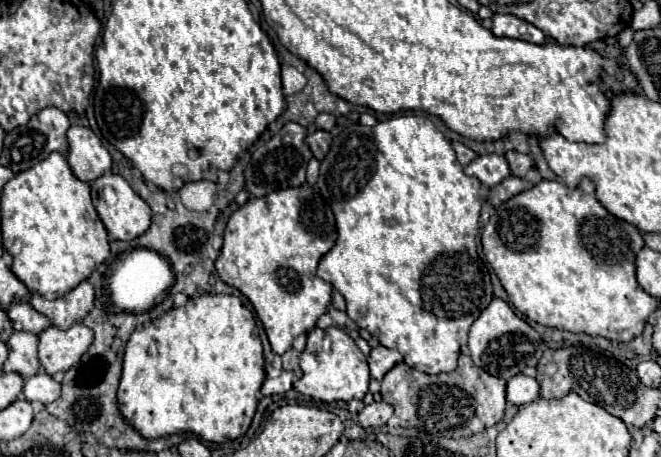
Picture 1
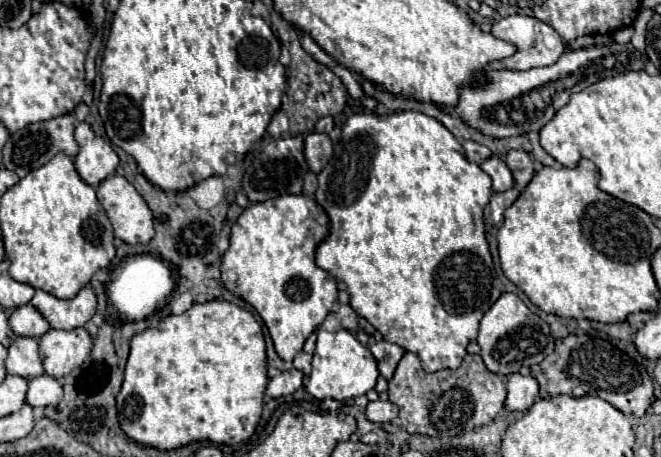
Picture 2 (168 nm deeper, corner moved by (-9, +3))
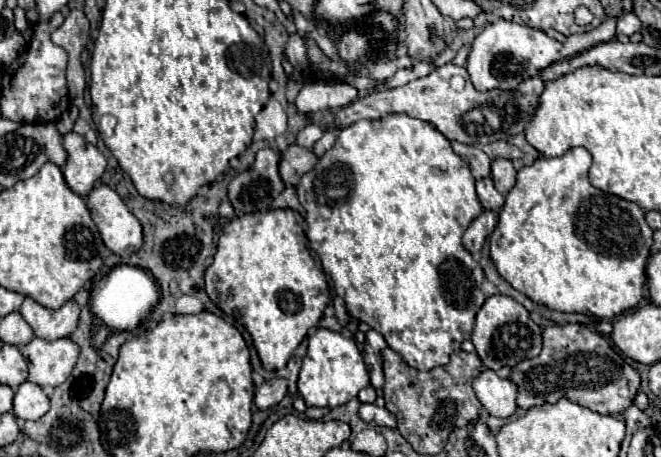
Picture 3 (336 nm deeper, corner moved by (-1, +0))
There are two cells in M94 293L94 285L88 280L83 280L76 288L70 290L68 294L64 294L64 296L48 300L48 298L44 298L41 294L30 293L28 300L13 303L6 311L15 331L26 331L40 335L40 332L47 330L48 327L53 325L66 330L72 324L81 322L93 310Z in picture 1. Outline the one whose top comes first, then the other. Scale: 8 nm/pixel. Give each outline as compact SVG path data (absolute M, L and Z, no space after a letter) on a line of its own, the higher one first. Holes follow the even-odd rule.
M83 280L68 294L54 300L48 300L38 293L30 293L28 300L36 311L48 316L54 326L66 330L72 324L81 322L93 310L94 293L94 285L88 280Z
M29 300L13 303L6 311L15 331L26 331L40 335L40 332L53 326L50 318L36 311L36 309L30 305Z

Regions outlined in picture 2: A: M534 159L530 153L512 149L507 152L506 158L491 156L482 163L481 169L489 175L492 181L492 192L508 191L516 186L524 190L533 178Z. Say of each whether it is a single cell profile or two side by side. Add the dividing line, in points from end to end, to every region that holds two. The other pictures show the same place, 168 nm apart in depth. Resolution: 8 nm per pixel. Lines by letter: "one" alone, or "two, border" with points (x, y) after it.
A: two, border (503, 159), (503, 162), (512, 174), (515, 184)

